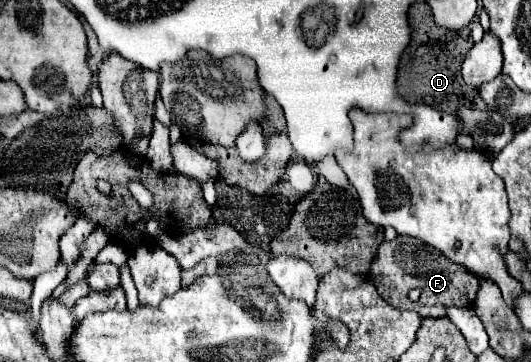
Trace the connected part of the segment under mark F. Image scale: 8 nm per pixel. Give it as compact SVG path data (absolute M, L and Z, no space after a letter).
M397 236L393 242L383 240L375 260L371 262L369 278L383 300L393 308L415 310L423 318L445 316L447 306L473 306L479 288L479 280L467 268L461 268L459 264L443 256L437 248L411 236Z

